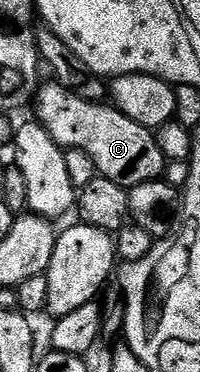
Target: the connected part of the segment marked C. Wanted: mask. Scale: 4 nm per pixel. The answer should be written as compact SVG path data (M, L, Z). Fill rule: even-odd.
M51 81L43 82L34 99L36 107L35 118L39 122L54 121L50 123L47 131L54 137L57 144L62 148L72 148L75 143L82 143L82 148L86 147L86 154L93 159L97 174L104 179L110 180L112 177L126 177L126 179L115 179L114 183L120 187L134 188L139 183L151 183L159 180L164 171L166 158L163 149L160 147L159 138L147 126L142 130L136 131L139 124L135 123L132 127L116 127L116 113L107 110L104 113L98 111L98 104L92 103L87 99L78 98L72 94L65 84ZM64 115L68 117L66 123L74 125L74 129L64 129Z

